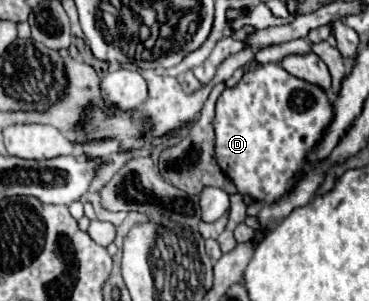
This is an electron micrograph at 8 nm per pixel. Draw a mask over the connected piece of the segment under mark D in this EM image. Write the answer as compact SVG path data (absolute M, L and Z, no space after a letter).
M276 63L252 67L234 87L226 87L216 101L216 161L242 195L274 203L306 167L308 153L318 145L332 117L334 109L322 87L290 75Z

